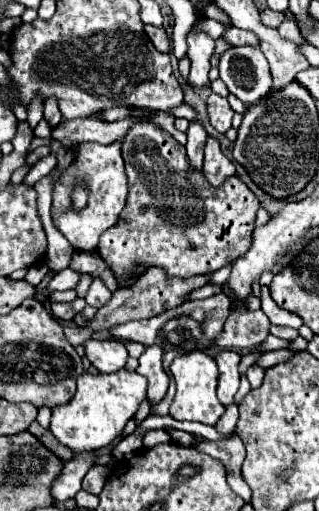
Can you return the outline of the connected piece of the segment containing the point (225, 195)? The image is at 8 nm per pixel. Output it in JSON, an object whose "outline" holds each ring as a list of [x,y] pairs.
{"outline":[[[136,123],[128,135],[122,139],[122,157],[126,163],[128,175],[128,199],[126,207],[120,213],[118,223],[102,233],[98,243],[98,253],[112,269],[116,279],[136,277],[140,267],[160,267],[168,277],[196,277],[208,275],[224,265],[232,265],[240,259],[252,241],[256,211],[260,209],[258,197],[246,187],[246,183],[232,175],[220,189],[212,189],[204,181],[202,171],[192,171],[188,165],[188,155],[184,147],[166,131],[154,123]]]}

